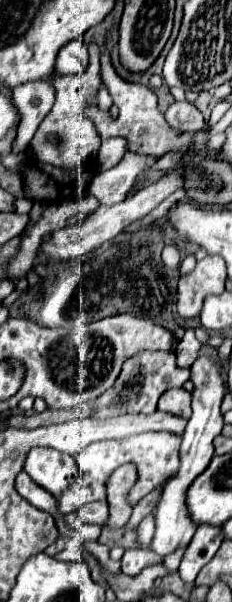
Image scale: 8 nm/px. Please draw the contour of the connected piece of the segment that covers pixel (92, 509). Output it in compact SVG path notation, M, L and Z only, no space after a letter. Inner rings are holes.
M94 501L81 506L77 511L66 515L70 527L82 527L84 524L104 525L110 517L108 501Z

